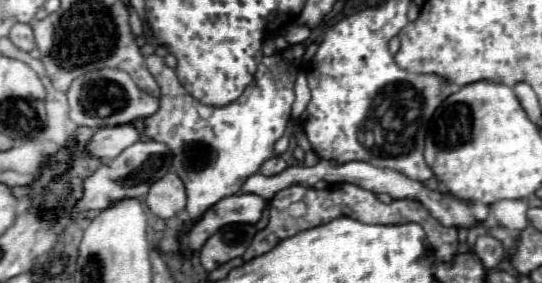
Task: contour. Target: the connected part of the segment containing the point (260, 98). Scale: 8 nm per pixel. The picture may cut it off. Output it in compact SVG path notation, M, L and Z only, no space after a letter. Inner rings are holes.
M294 45L282 53L264 57L240 99L224 107L198 103L188 91L184 91L174 69L170 69L160 55L150 55L146 59L152 77L162 89L160 109L146 119L146 135L154 141L166 143L174 153L172 171L180 175L186 185L186 211L194 221L222 197L238 193L242 183L274 155L274 143L284 135L290 121L294 81L304 51L304 45Z

